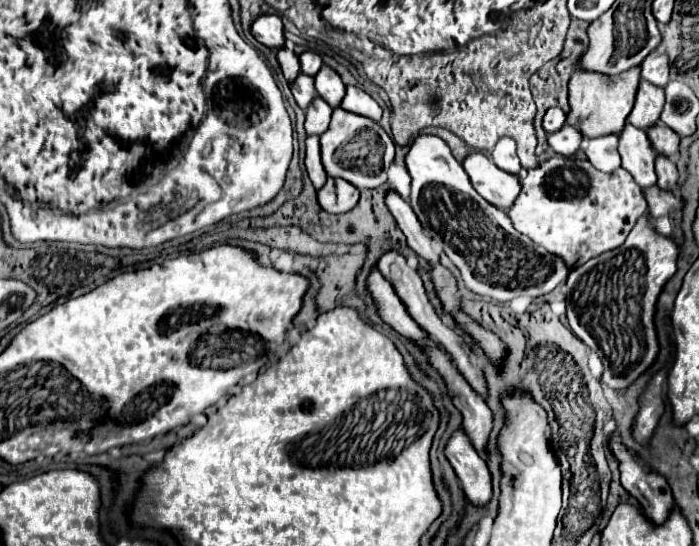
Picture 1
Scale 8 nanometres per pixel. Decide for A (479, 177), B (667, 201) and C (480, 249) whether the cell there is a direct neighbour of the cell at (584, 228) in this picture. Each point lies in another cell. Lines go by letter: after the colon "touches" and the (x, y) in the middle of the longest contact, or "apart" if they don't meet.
A: touches (518, 194)
B: touches (645, 199)
C: touches (537, 243)

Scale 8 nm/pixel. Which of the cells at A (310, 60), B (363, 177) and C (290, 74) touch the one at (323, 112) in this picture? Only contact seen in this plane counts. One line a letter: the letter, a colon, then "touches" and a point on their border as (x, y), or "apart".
A: apart
B: touches (329, 123)
C: apart

